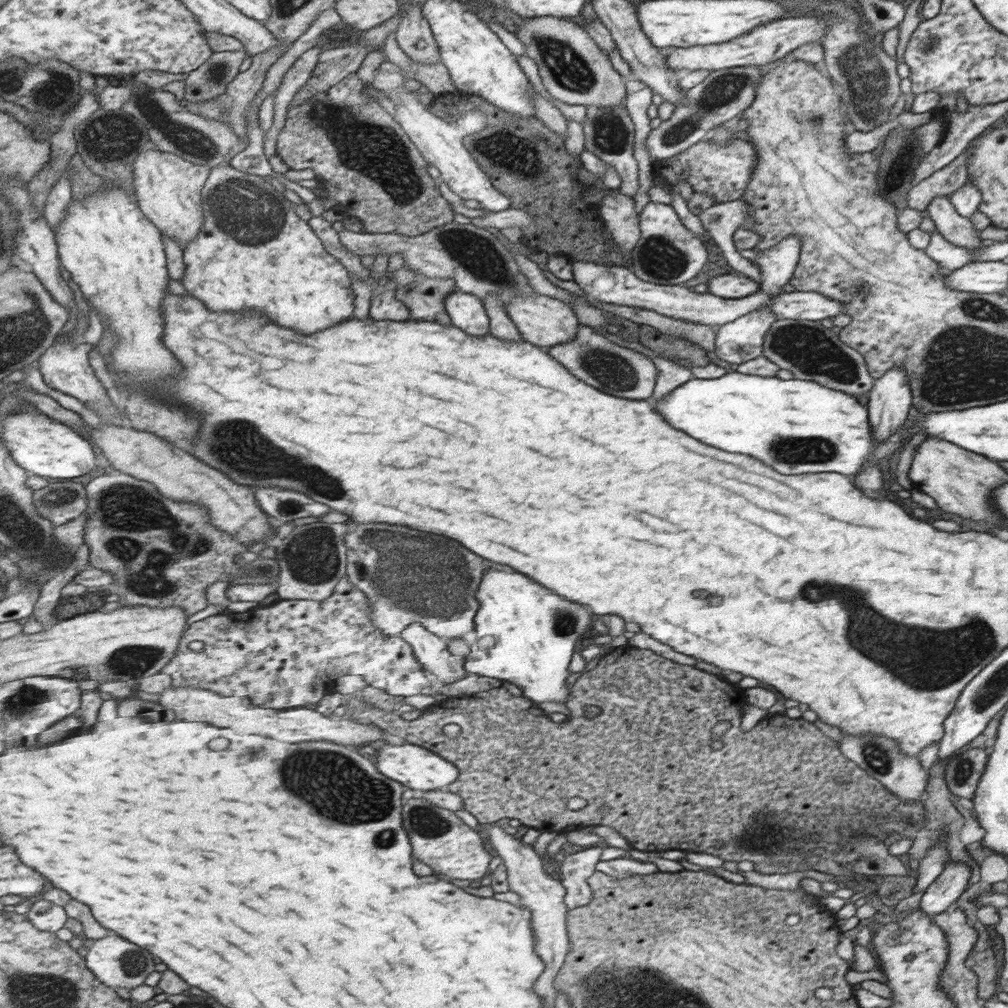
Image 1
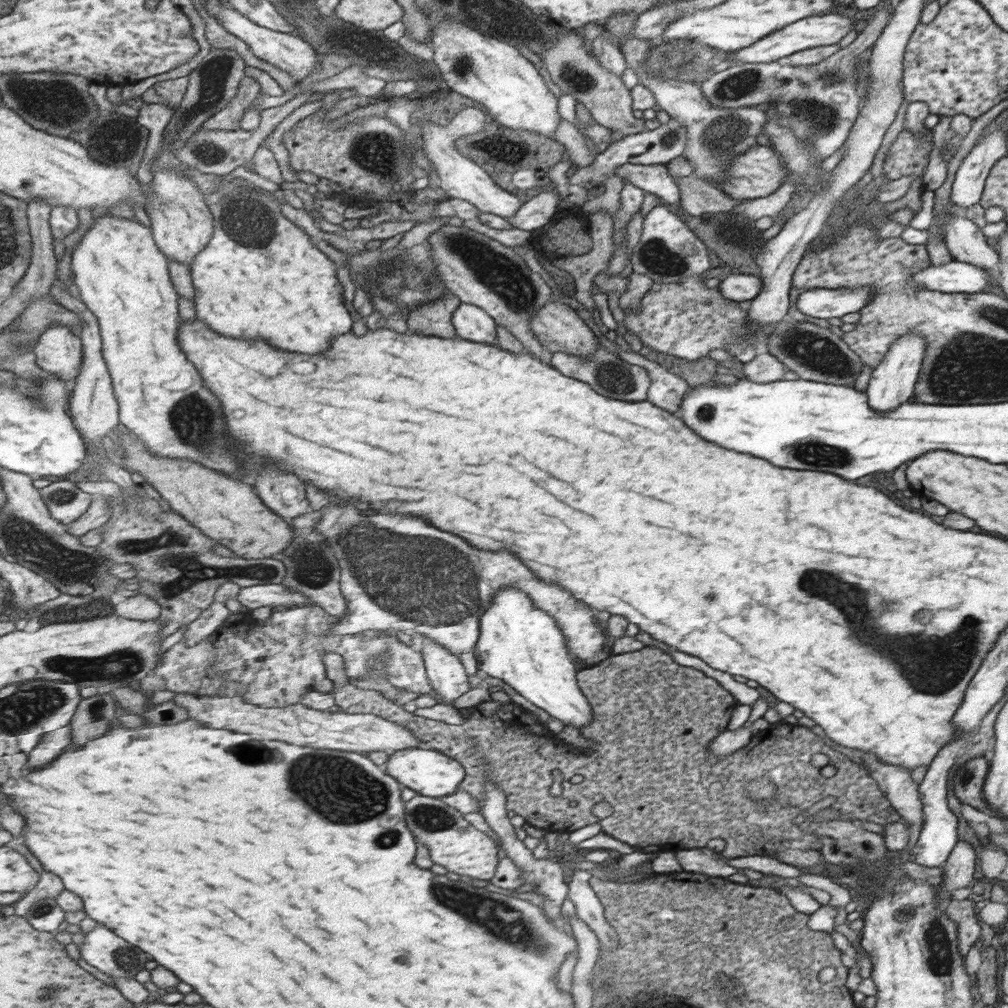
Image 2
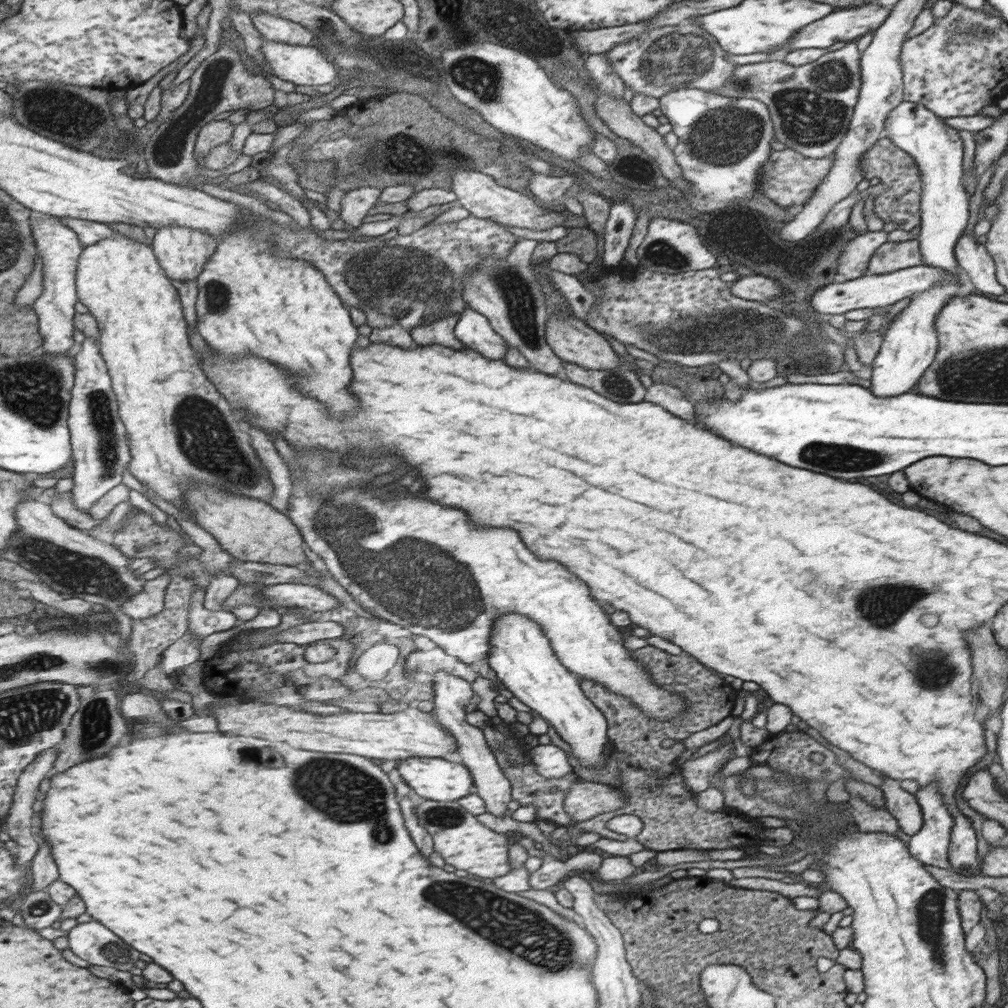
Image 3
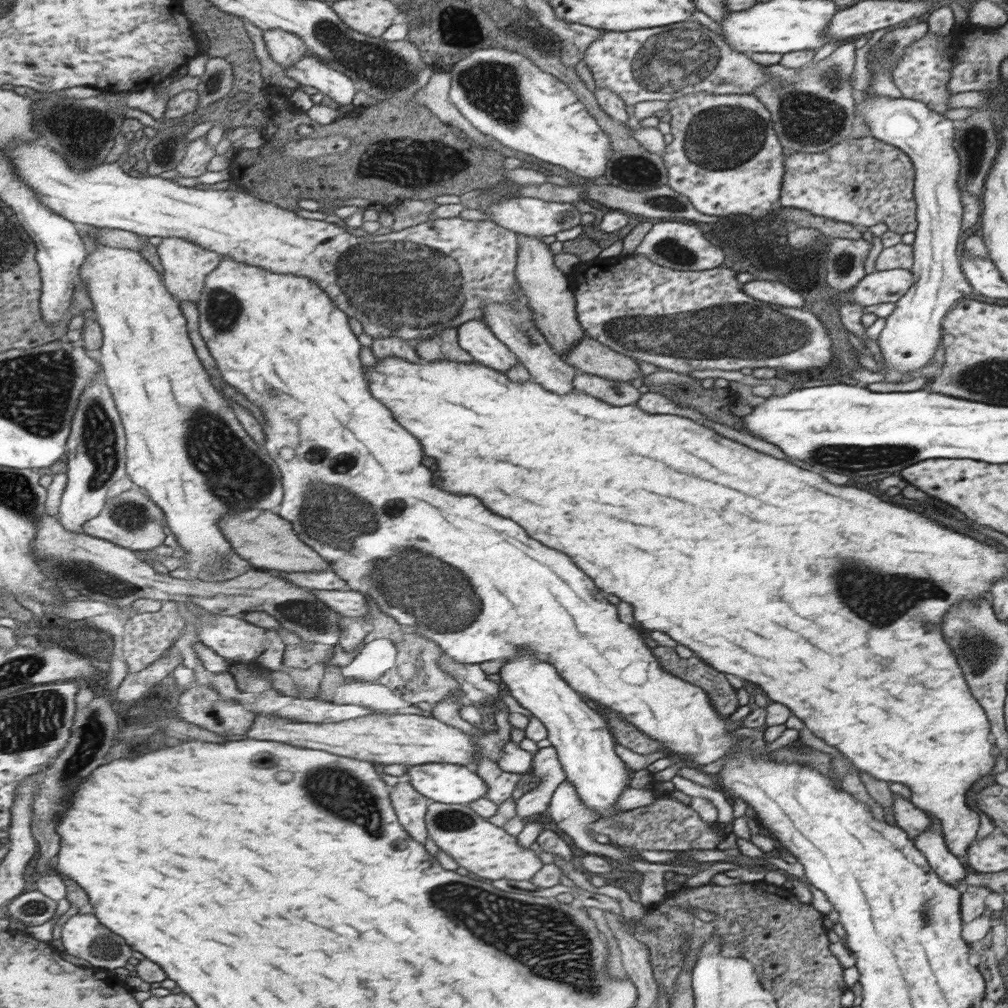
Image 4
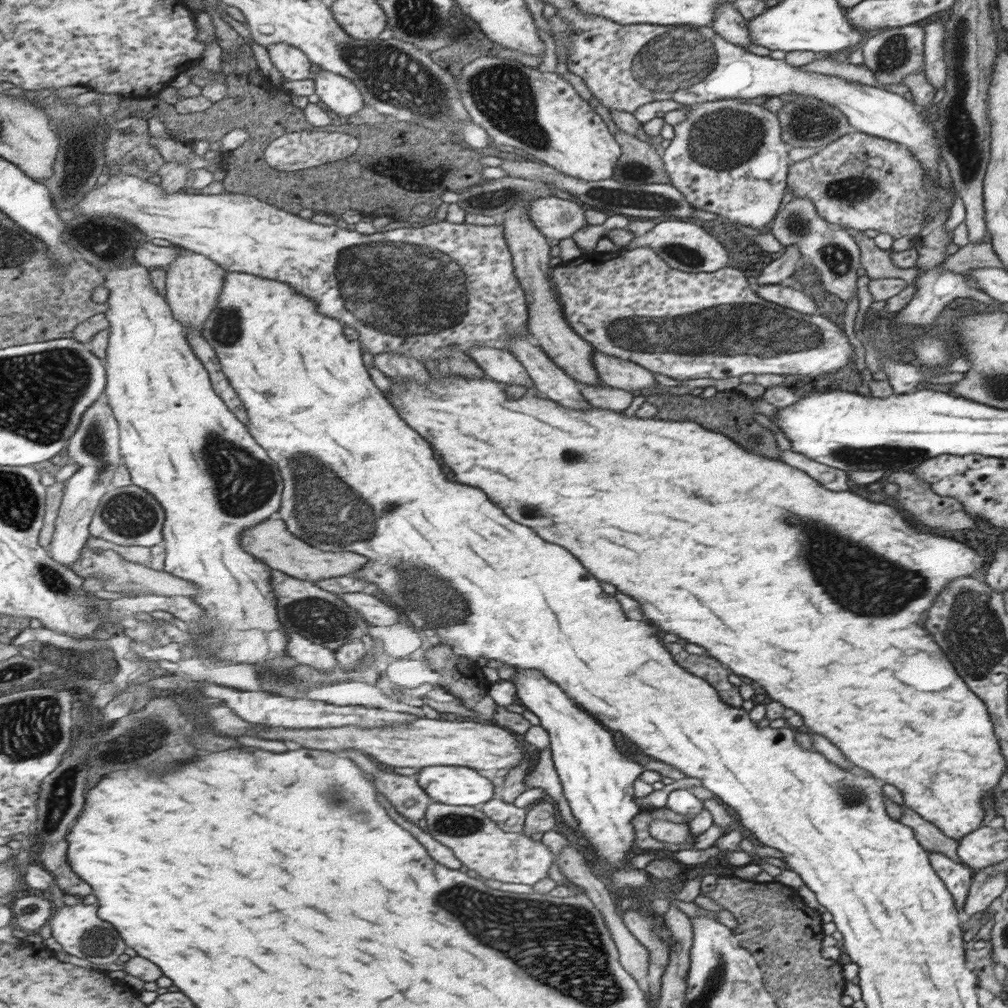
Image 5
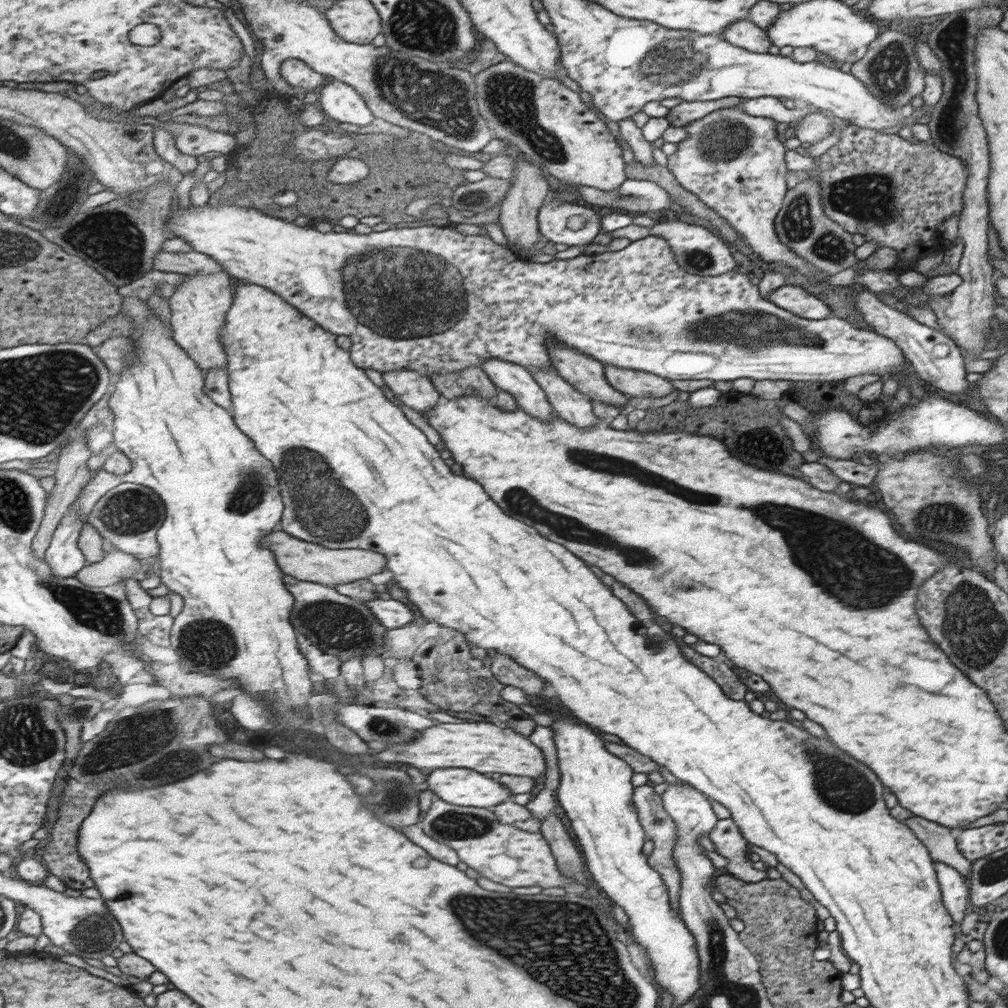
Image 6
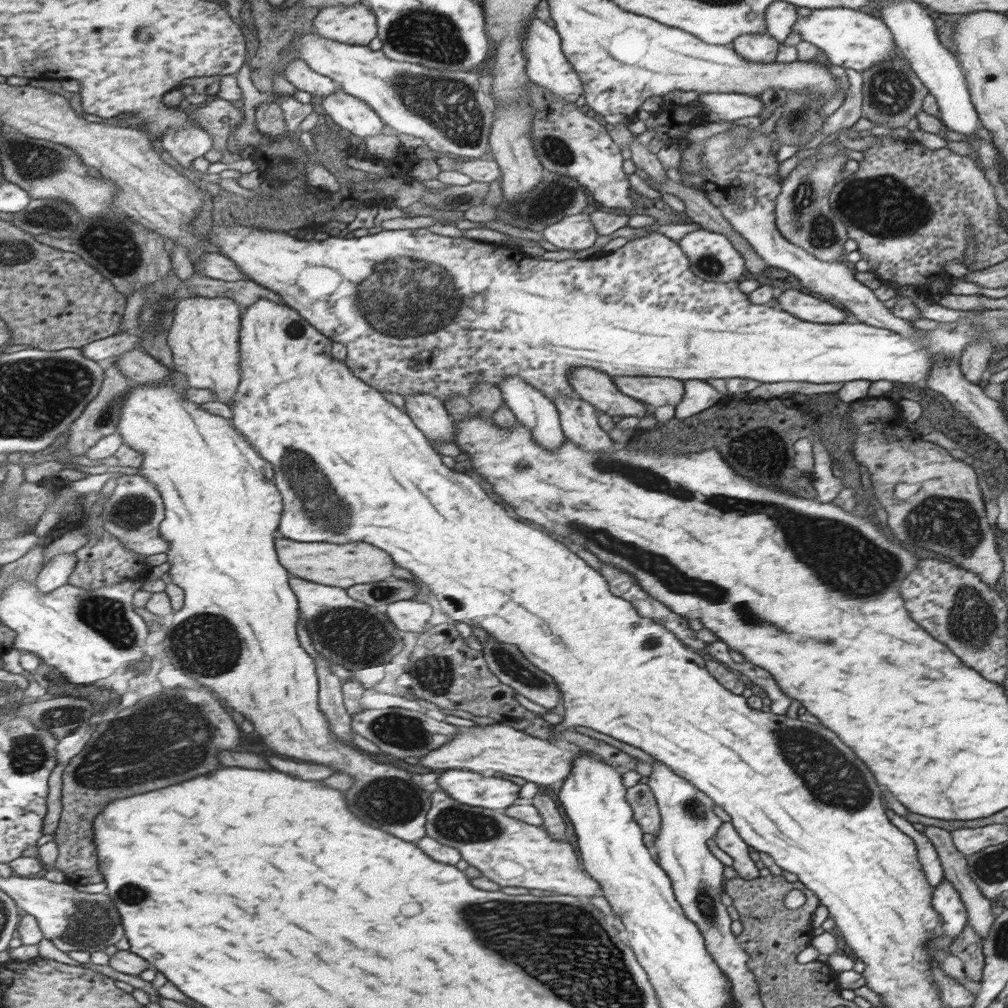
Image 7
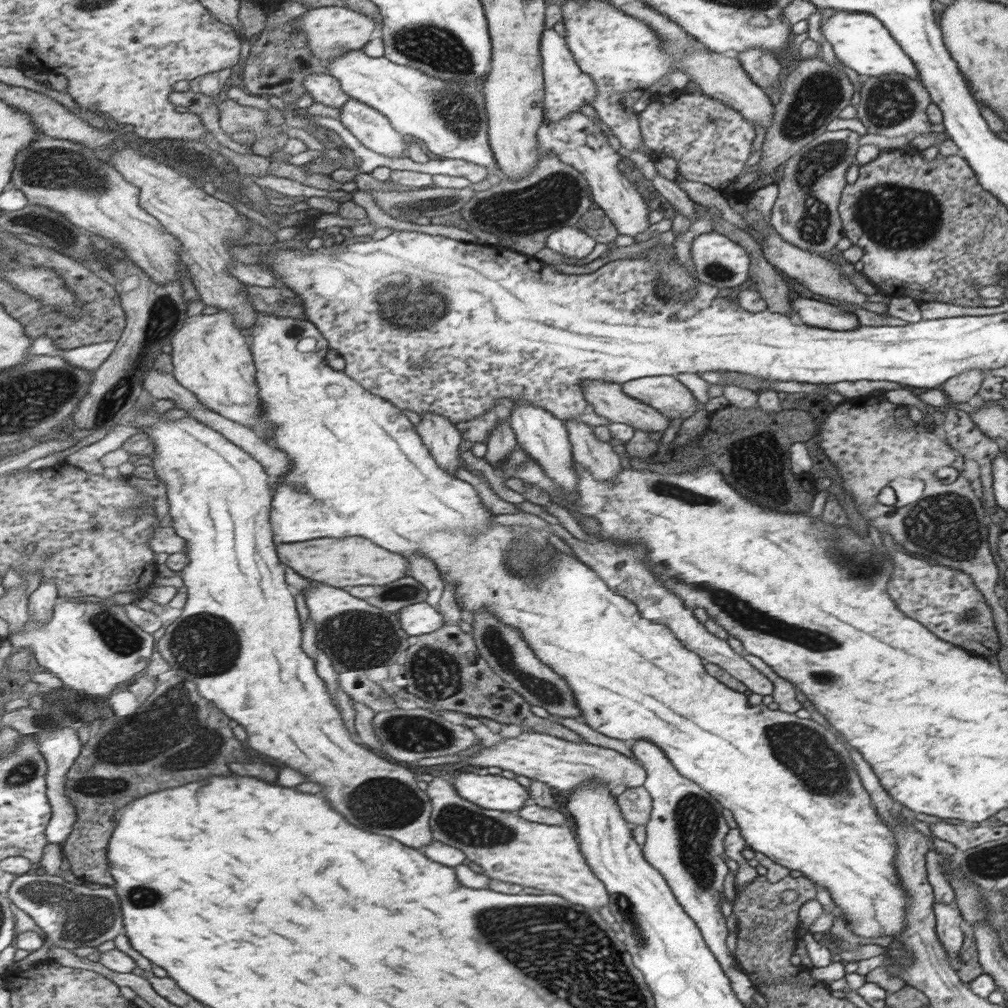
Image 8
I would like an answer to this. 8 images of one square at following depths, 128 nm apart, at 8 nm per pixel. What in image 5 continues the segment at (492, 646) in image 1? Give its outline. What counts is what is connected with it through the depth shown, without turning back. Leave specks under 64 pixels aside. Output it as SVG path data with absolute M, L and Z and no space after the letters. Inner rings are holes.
M518 668L517 674L511 681L516 687L518 702L538 716L539 725L549 734L552 760L559 774L564 796L569 802L574 818L578 821L580 829L578 832L583 832L583 836L594 846L600 862L606 864L608 878L614 884L614 888L619 892L623 892L623 888L628 888L634 894L650 888L652 879L648 873L628 867L628 853L636 845L636 829L633 827L632 820L642 810L632 802L634 800L632 794L635 793L633 784L634 780L644 772L644 768L639 763L632 762L632 759L628 760L626 756L622 756L614 746L612 734L602 726L602 723L579 707L560 685L551 681L542 671Z

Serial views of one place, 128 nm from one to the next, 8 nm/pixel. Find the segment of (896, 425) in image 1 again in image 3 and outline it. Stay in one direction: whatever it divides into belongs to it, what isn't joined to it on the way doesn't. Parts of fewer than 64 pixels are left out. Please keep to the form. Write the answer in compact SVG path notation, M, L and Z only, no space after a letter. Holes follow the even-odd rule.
M902 101L885 120L883 135L913 156L921 172L921 231L915 243L921 246L923 262L953 276L951 282L939 282L921 294L913 295L912 301L897 314L884 334L880 350L871 365L872 386L869 390L878 397L890 398L908 393L934 360L939 347L935 324L938 311L961 290L960 284L957 284L959 264L956 264L956 244L970 214L968 196L962 188L962 138L956 128L946 125L925 105Z

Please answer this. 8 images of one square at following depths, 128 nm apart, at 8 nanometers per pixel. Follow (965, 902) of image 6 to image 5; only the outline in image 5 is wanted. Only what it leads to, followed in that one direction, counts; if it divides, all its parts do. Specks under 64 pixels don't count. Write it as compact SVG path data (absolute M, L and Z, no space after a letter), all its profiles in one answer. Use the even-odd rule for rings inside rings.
M929 851L929 856L937 876L945 882L946 888L953 894L954 904L960 910L966 902L974 871L966 865L954 863L945 854Z

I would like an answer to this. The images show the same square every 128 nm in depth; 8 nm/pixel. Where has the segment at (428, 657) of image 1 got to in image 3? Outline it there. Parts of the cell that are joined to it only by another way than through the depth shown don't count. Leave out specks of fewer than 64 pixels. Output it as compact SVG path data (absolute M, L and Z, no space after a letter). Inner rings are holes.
M436 671L433 677L434 717L457 741L457 752L462 757L462 764L469 768L473 775L474 792L485 802L486 812L494 816L504 816L508 810L508 802L512 799L512 784L506 778L496 754L487 743L485 732L466 722L466 706L475 694L472 685L467 680L448 674L446 671Z

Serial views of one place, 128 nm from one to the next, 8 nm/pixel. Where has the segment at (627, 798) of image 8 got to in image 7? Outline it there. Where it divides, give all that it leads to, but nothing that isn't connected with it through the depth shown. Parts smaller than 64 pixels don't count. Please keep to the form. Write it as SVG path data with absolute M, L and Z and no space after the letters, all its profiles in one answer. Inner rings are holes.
M643 783L630 787L628 800L634 807L636 820L644 832L656 837L660 832L662 817L650 787Z

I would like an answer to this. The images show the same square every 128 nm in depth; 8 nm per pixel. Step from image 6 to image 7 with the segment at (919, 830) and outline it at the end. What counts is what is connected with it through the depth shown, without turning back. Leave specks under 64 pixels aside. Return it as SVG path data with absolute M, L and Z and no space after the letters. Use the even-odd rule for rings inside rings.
M925 826L921 833L934 845L940 859L945 879L948 880L948 882L952 882L952 888L960 894L960 900L962 900L962 904L964 904L967 910L967 923L974 932L976 932L978 938L984 942L984 940L988 938L988 934L990 934L990 928L992 928L992 923L995 918L992 916L990 899L986 899L986 897L982 896L974 880L971 880L970 876L968 876L967 856L962 854L954 846L951 832L946 829L936 826Z

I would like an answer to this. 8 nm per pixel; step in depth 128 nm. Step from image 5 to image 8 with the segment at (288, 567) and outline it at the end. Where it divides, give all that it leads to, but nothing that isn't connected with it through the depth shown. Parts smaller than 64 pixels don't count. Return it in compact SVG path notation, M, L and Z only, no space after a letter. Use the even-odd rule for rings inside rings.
M318 538L302 543L282 543L278 546L281 560L302 576L325 585L349 589L353 586L384 586L406 576L406 560L401 554L392 554L366 538Z

